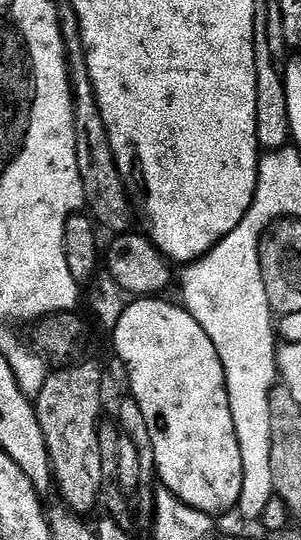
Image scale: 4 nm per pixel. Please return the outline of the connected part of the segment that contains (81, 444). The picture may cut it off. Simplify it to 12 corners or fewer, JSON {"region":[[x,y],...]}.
{"region":[[92,362],[49,373],[34,405],[59,501],[100,502],[104,382]]}

